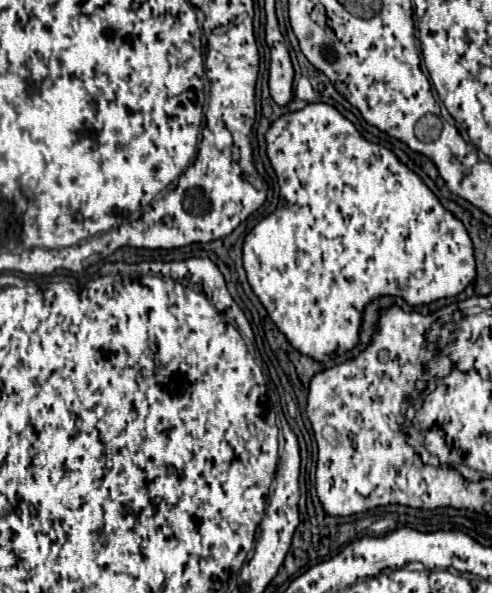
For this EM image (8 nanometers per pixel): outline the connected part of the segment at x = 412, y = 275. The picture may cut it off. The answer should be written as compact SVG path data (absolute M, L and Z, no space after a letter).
M308 104L298 112L280 116L270 130L266 132L266 152L270 158L270 164L278 176L280 184L280 198L286 200L288 208L276 210L272 216L266 216L260 224L254 226L254 230L244 240L244 270L248 274L248 282L254 290L254 294L260 298L264 308L268 310L268 316L274 320L274 324L284 332L288 342L306 356L312 356L320 362L324 362L330 352L334 350L348 350L348 346L356 346L358 342L358 328L360 328L360 314L366 302L370 302L376 296L402 296L410 306L418 304L430 304L438 298L448 298L460 294L476 276L476 264L474 264L474 248L472 240L468 238L462 222L448 214L444 206L438 202L438 198L426 188L426 184L408 170L398 158L378 144L372 144L360 136L360 132L354 128L350 120L346 120L334 106L328 104Z

